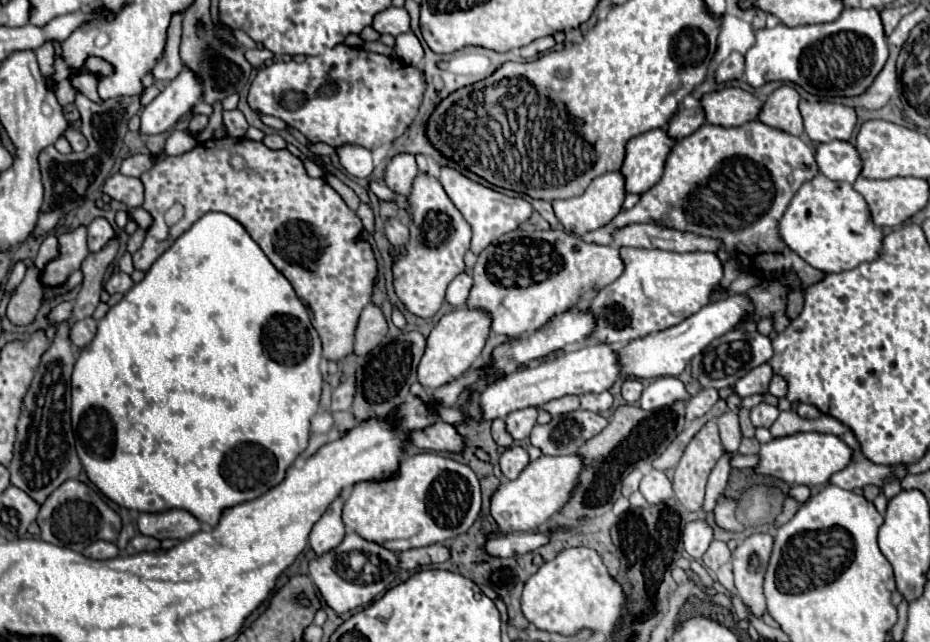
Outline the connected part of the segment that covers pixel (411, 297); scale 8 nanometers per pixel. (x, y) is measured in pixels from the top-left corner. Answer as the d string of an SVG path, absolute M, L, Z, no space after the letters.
M418 173L412 193L406 197L406 211L412 215L410 239L394 257L392 275L396 297L404 307L422 319L434 317L444 303L448 283L464 271L464 253L470 249L470 225L444 193L440 181L428 173Z

